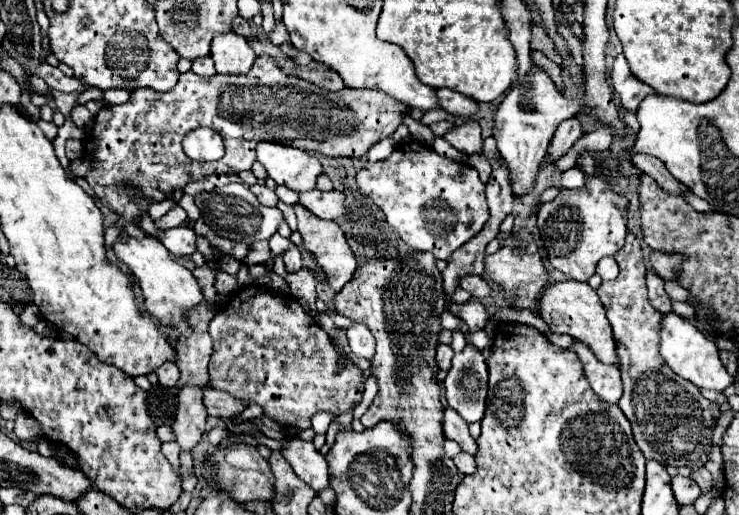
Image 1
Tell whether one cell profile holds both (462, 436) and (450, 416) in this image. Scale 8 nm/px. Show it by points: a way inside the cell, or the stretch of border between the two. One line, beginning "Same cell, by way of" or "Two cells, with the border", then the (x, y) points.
Same cell, by way of (462, 429)

